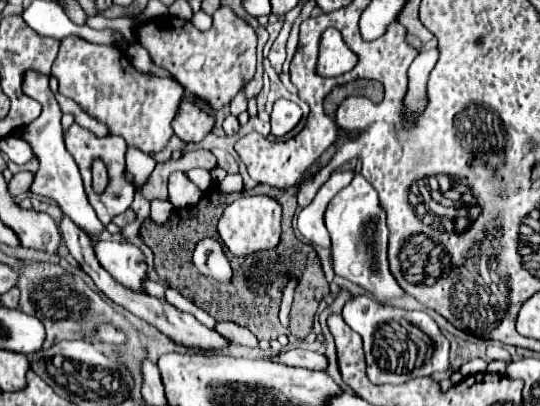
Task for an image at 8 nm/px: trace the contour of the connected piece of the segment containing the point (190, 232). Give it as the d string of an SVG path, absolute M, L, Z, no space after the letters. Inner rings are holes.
M215 183L209 187L209 191L205 193L205 197L199 201L199 205L193 209L173 209L167 223L157 225L151 217L143 221L139 235L143 239L145 245L149 245L149 249L155 255L155 271L157 275L173 289L177 289L179 293L183 293L187 299L191 299L197 307L201 307L203 311L207 311L215 321L233 321L239 323L247 329L253 331L253 335L257 335L259 339L277 339L277 335L281 333L293 333L297 337L307 337L317 313L317 305L307 305L307 303L293 303L291 309L291 327L283 329L279 319L277 319L277 309L281 303L281 291L287 283L289 277L295 277L297 283L311 283L311 291L323 291L323 295L329 293L329 287L325 283L325 275L321 271L321 263L319 257L315 253L313 247L301 243L291 227L291 219L295 215L297 209L297 193L295 189L273 189L267 187L267 195L277 199L281 209L283 209L283 219L281 219L281 241L275 249L265 249L265 251L257 251L253 255L247 257L235 257L235 255L227 255L231 269L233 269L233 279L229 285L217 283L209 277L205 277L203 273L199 273L191 261L193 249L195 245L203 239L203 237L219 237L217 233L217 221L221 217L221 213L227 205L235 200L235 193L230 195L221 195L219 201L211 201L211 195L215 193Z

